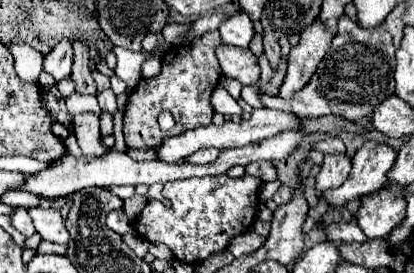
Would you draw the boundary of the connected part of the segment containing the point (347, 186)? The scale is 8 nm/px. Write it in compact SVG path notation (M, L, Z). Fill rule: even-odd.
M367 141L361 149L357 149L353 157L353 169L345 183L337 189L325 191L321 197L331 207L341 207L353 199L371 195L379 191L387 181L387 171L393 167L397 153L375 141Z

